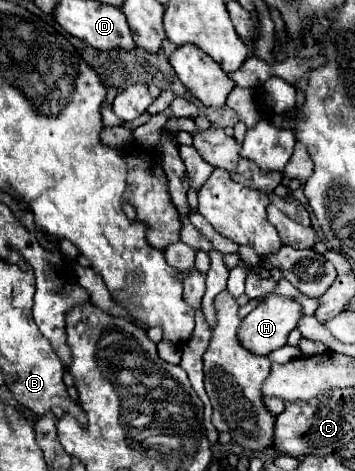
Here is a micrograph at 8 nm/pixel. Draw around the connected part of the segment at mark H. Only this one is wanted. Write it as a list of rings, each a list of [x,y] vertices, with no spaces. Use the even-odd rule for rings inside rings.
[[[272,294],[264,300],[260,300],[258,306],[244,318],[244,322],[240,326],[240,332],[238,332],[240,342],[256,354],[270,354],[272,350],[278,350],[280,346],[286,344],[288,334],[298,326],[302,316],[304,316],[302,306],[294,298]]]

